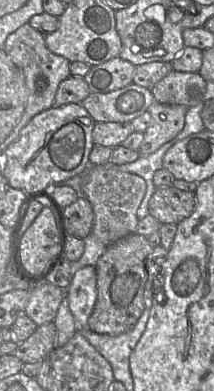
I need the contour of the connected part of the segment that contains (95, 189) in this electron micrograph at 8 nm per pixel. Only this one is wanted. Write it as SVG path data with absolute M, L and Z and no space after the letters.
M110 162L103 165L89 165L81 174L81 194L91 204L94 213L94 234L105 246L136 233L138 225L137 211L146 193L145 180L129 172L120 171L118 165Z

